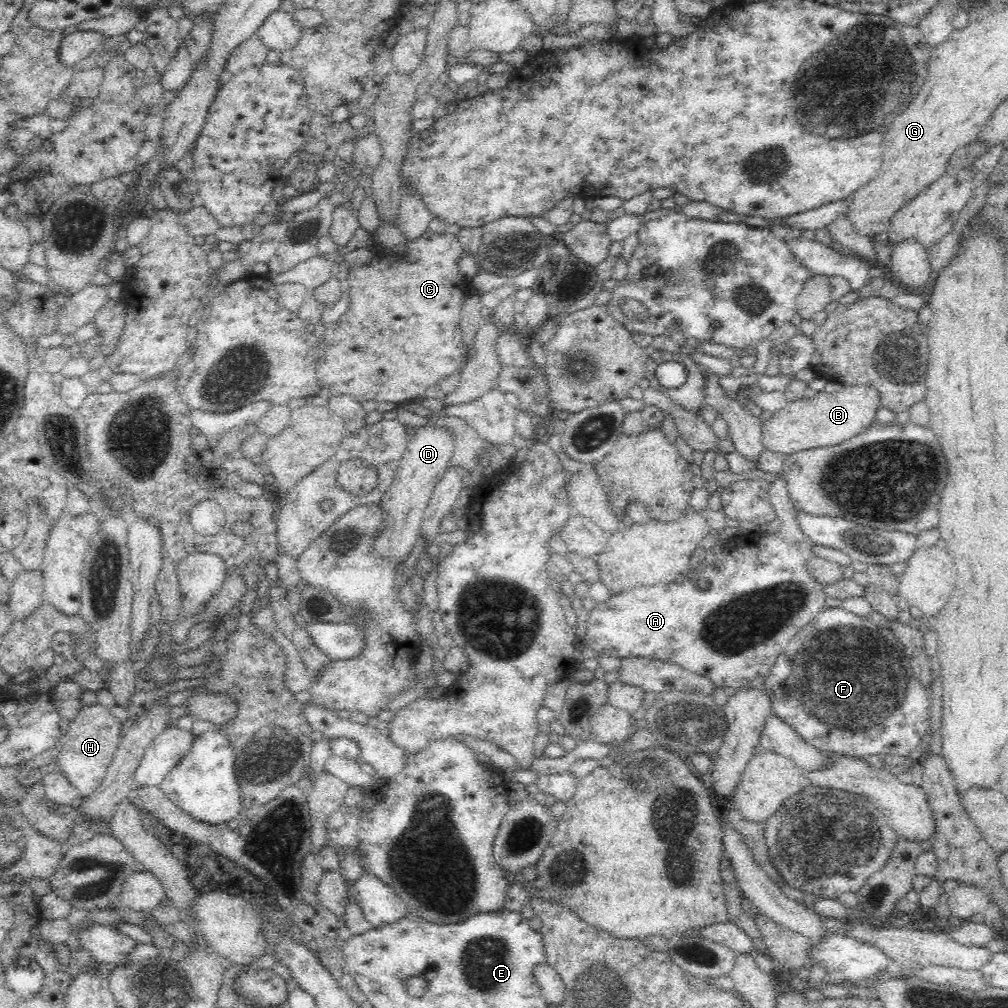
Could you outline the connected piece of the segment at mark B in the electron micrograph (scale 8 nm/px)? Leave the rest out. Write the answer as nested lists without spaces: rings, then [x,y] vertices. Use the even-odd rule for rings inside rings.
[[[842,385],[835,393],[815,392],[813,398],[803,396],[787,402],[784,408],[775,412],[762,423],[762,445],[765,450],[784,456],[794,452],[835,446],[864,432],[876,422],[876,410],[881,407],[880,393],[873,386]]]

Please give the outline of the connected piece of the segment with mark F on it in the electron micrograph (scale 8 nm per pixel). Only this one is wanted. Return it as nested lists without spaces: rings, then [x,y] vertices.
[[[825,607],[820,614],[811,620],[804,630],[800,629],[793,639],[785,646],[780,661],[771,668],[770,674],[763,682],[764,690],[768,693],[771,700],[773,712],[786,724],[789,724],[806,742],[815,746],[819,750],[832,754],[848,755],[854,758],[864,759],[866,756],[874,756],[882,753],[897,754],[907,757],[910,752],[920,746],[920,742],[930,731],[930,710],[931,698],[930,691],[926,690],[918,677],[912,670],[910,661],[904,652],[900,641],[890,629],[884,629],[879,624],[872,623],[868,616],[861,617],[852,612],[848,612],[842,607]]]

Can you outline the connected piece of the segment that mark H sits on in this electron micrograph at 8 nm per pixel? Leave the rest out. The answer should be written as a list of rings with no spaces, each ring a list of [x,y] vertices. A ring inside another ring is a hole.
[[[100,703],[85,705],[70,721],[69,728],[60,735],[59,753],[56,757],[58,771],[68,779],[82,798],[94,794],[106,777],[114,752],[120,744],[121,722],[110,714],[110,709]]]

